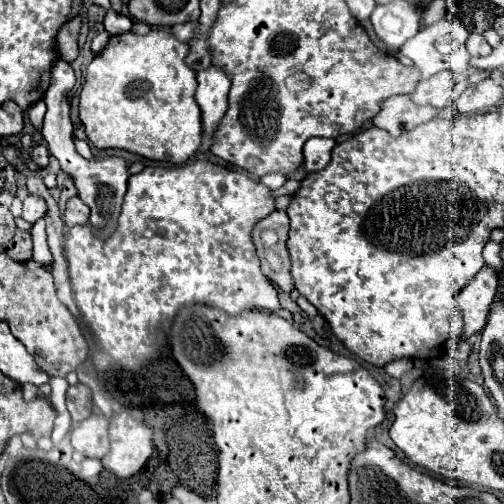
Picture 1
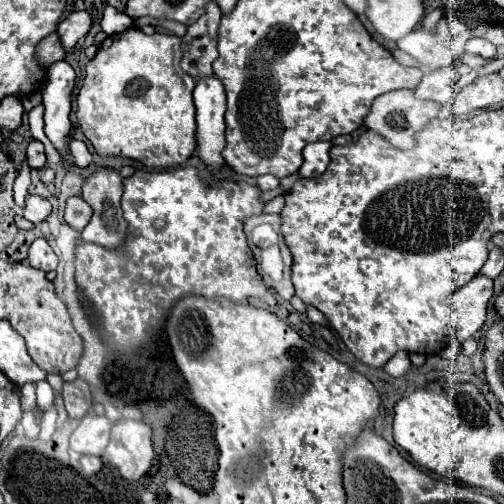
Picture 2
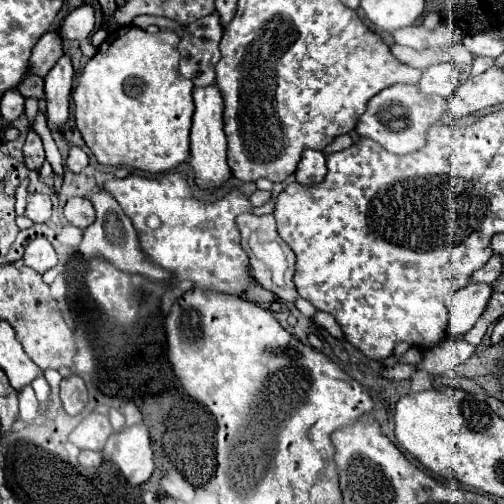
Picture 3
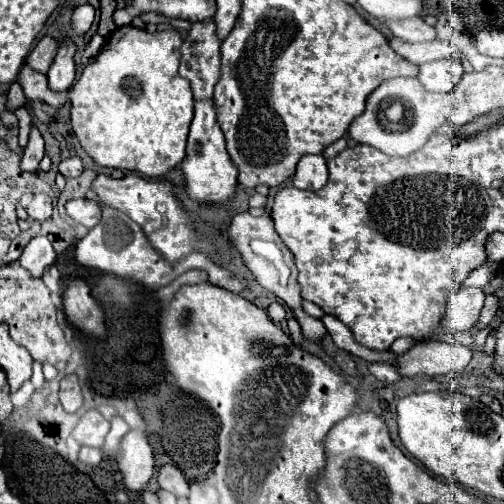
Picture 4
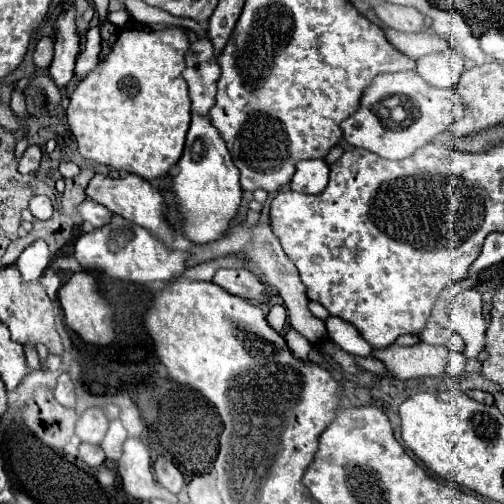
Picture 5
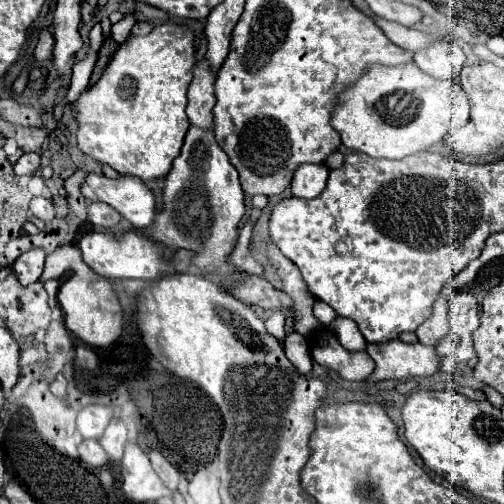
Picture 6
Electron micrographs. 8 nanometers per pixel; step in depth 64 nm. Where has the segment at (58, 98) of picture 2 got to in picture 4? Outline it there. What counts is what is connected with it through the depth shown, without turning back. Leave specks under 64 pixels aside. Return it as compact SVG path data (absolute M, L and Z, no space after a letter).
M64 36L62 44L58 46L58 54L54 58L54 64L48 70L48 82L50 82L52 90L66 92L70 88L70 84L74 82L74 74L76 74L74 54L76 54L76 46L74 46L72 38Z

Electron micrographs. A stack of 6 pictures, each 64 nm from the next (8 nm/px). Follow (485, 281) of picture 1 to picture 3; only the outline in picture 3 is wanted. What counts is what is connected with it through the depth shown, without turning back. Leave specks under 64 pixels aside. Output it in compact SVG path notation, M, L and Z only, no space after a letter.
M468 284L466 288L460 288L446 298L452 336L464 334L476 324L486 308L490 294L492 290L488 284Z

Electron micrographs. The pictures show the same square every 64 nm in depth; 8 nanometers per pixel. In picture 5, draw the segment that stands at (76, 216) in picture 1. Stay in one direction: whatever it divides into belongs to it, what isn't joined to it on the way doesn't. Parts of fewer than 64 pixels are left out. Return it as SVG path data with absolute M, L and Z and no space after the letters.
M84 200L84 202L78 206L78 210L80 210L82 218L84 218L86 222L90 222L94 228L102 228L102 226L108 224L108 222L112 220L112 216L114 216L106 206L102 206L102 204L98 204L98 202L92 202L92 200Z

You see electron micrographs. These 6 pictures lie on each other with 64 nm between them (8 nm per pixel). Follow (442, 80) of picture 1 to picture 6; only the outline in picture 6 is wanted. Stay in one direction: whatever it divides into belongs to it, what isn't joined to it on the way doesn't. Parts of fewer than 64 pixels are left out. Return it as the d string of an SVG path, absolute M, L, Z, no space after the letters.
M438 40L414 54L414 62L420 70L428 72L436 78L446 80L458 80L460 70L464 66L464 52L456 44L450 44L446 40Z

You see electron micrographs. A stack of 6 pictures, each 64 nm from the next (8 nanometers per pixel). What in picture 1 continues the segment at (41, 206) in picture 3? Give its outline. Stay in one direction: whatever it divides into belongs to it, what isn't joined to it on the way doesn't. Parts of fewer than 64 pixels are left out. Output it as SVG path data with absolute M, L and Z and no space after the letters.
M28 194L24 198L24 212L22 212L22 218L30 224L34 224L36 220L40 220L42 216L46 216L48 212L48 206L46 206L46 200L40 198L40 196L32 196Z

